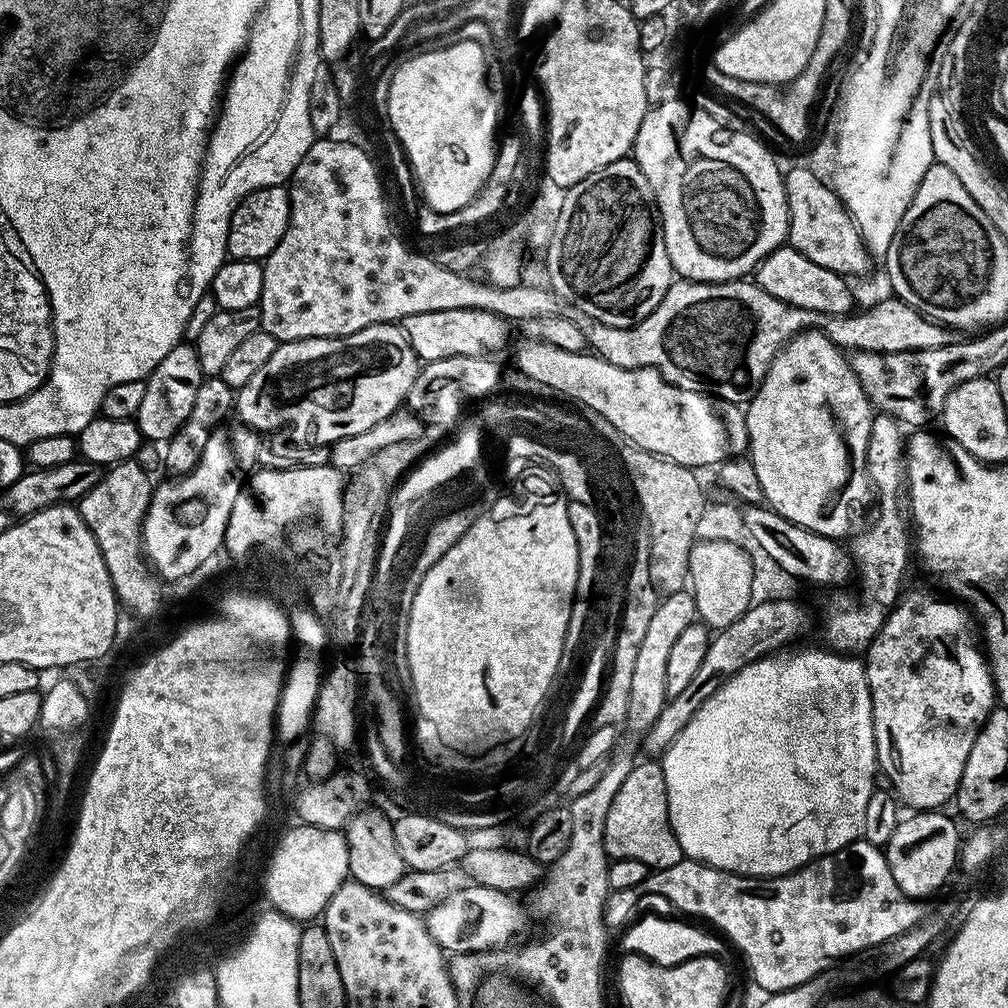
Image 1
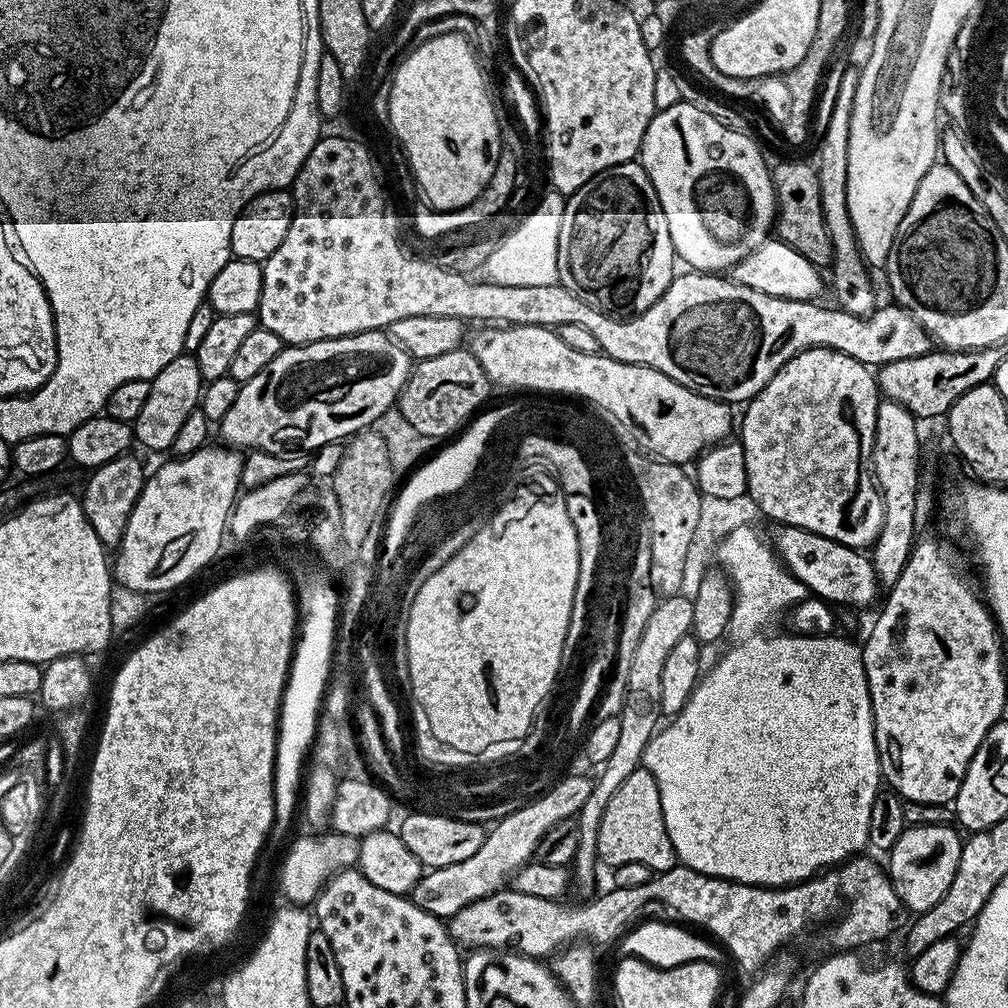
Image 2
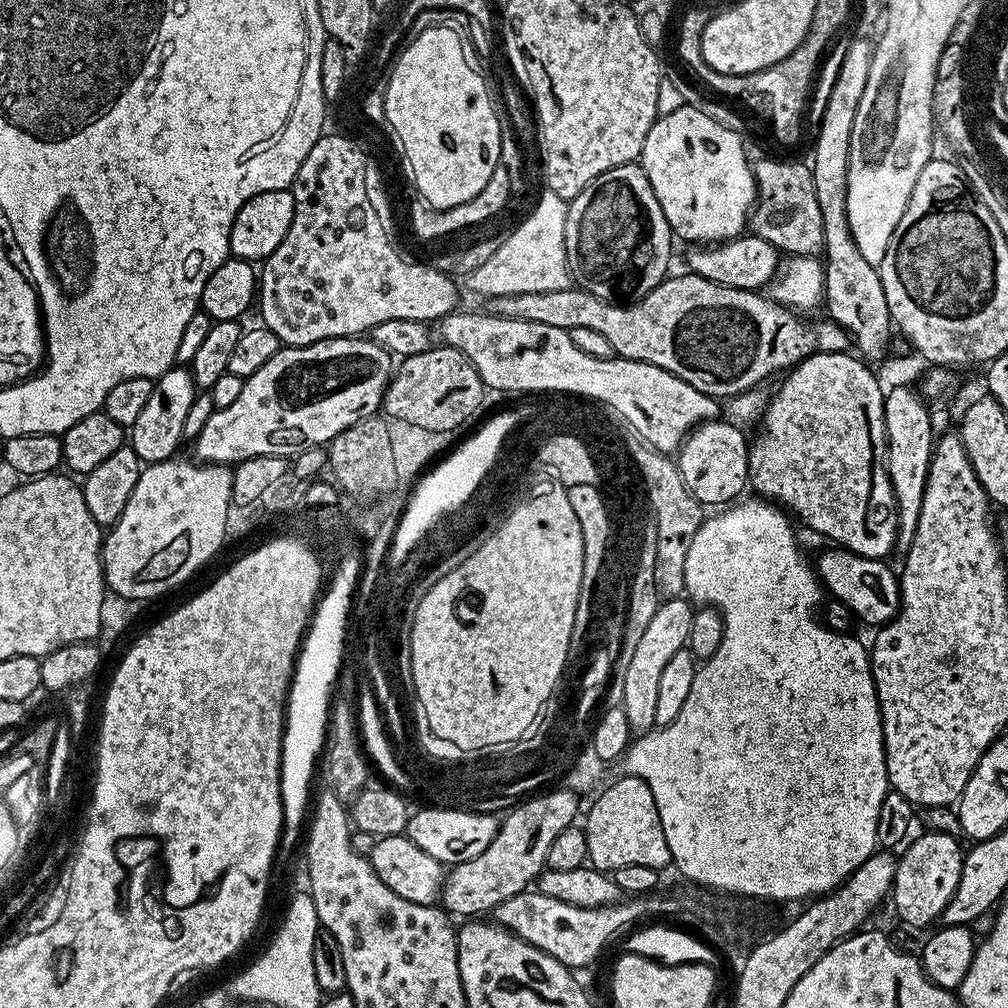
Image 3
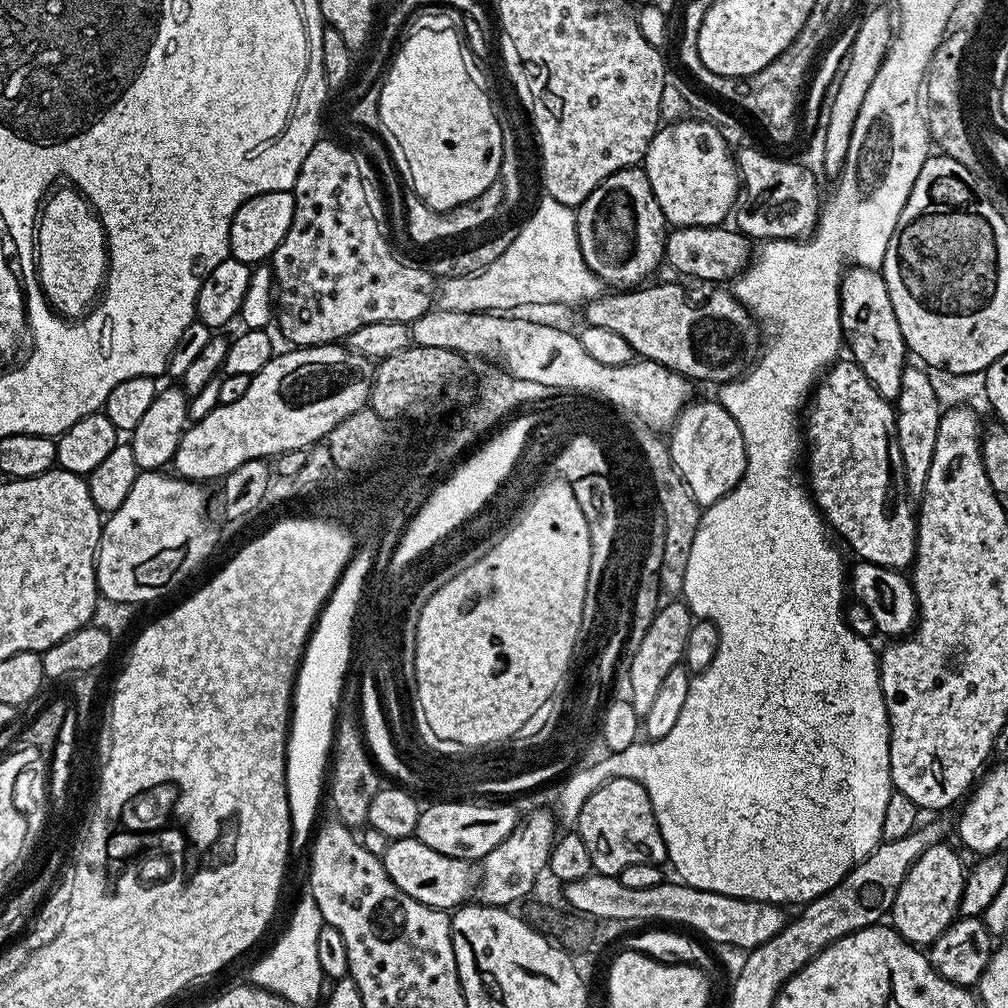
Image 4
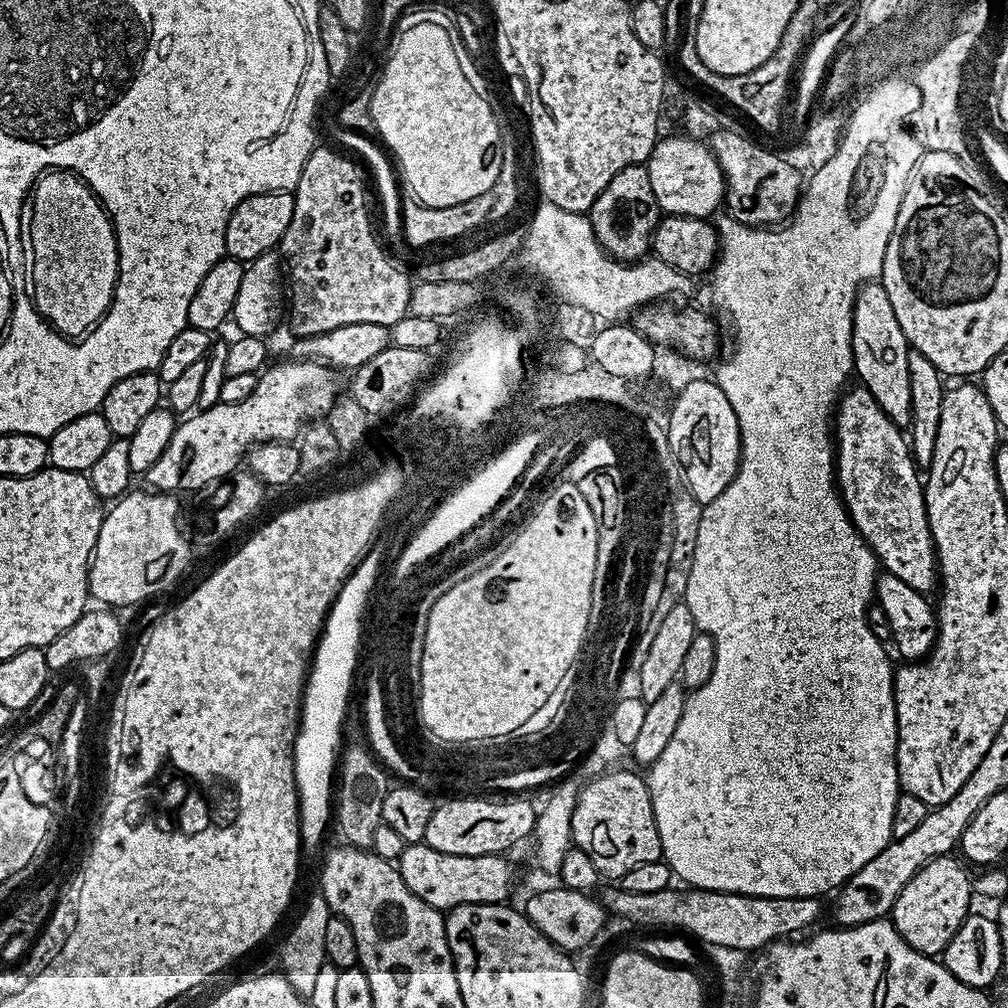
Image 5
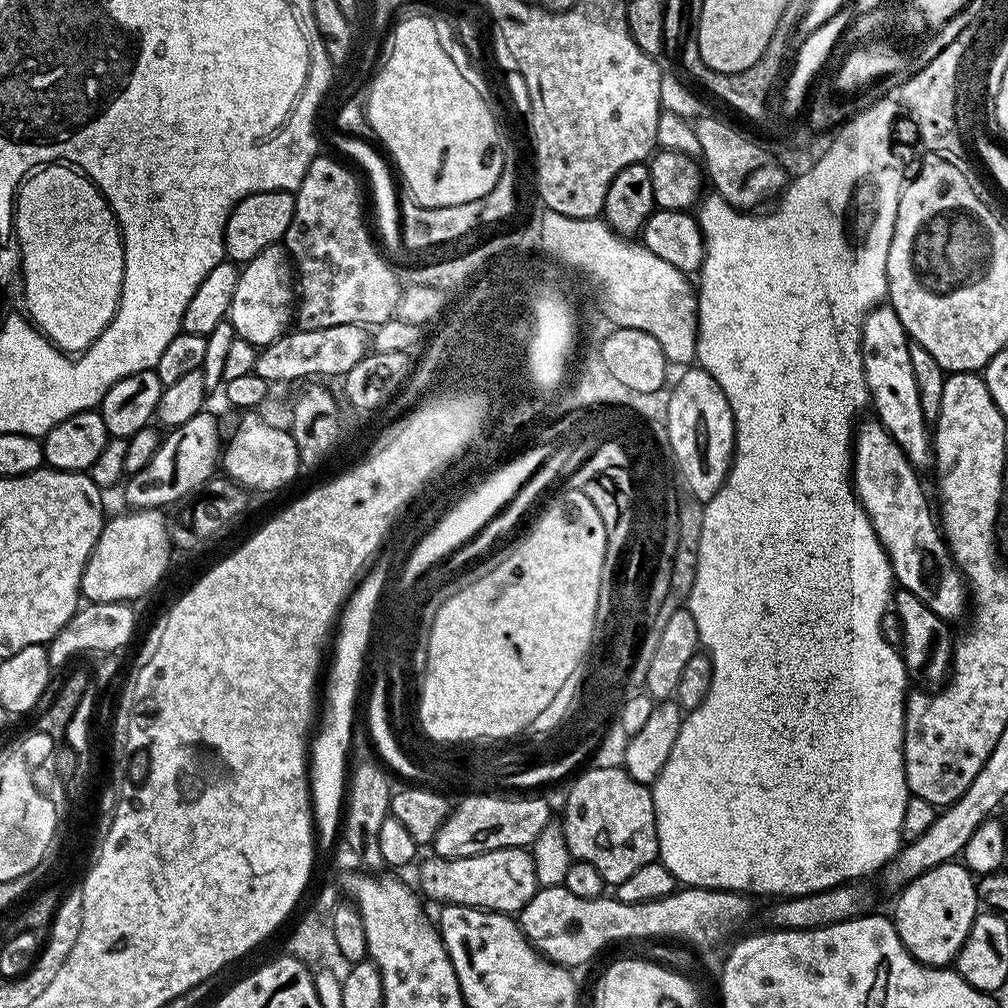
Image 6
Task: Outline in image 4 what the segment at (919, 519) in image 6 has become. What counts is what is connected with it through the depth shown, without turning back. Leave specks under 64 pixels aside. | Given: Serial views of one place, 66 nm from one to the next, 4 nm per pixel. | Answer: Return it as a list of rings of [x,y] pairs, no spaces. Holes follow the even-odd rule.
[[[844,359],[833,364],[820,377],[806,408],[802,432],[806,437],[806,476],[810,481],[810,495],[829,529],[837,537],[840,535],[857,552],[861,561],[904,570],[916,559],[918,516],[913,501],[912,504],[908,501],[910,493],[904,482],[904,467],[896,445],[896,413],[893,405],[874,390],[863,370],[851,359]]]

